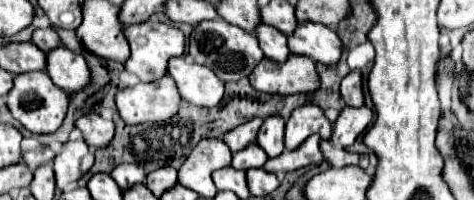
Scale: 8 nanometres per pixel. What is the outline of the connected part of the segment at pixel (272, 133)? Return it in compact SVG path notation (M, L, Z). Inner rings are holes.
M270 116L264 120L258 132L258 144L268 158L276 158L284 152L284 120L280 116Z

